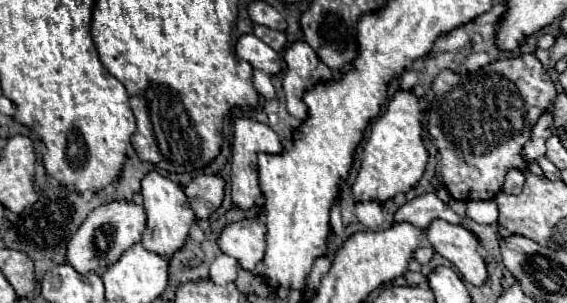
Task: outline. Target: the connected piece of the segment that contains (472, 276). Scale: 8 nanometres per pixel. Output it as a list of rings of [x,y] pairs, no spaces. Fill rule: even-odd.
[[[433,220],[427,228],[427,240],[433,244],[437,254],[445,256],[459,270],[467,282],[481,286],[487,280],[485,260],[473,232],[465,230],[463,226],[447,224],[445,220]]]

